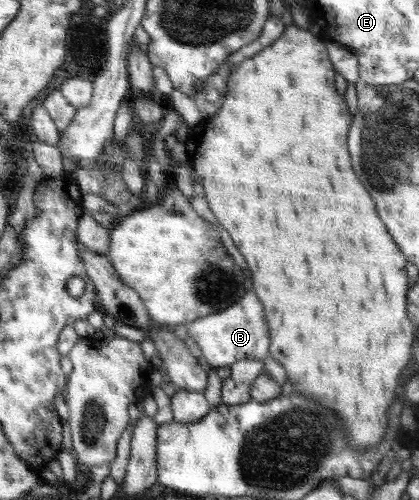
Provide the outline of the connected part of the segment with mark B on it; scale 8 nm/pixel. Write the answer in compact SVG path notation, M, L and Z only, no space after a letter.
M252 289L239 302L187 324L188 336L197 342L205 360L213 367L230 367L243 359L261 360L270 355L270 332L263 305Z

